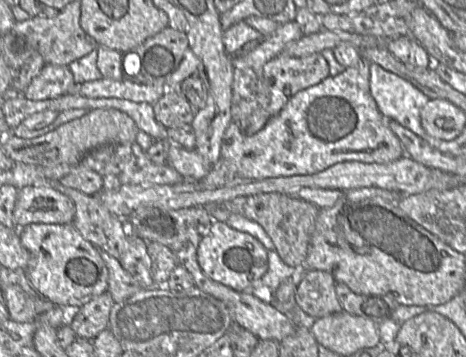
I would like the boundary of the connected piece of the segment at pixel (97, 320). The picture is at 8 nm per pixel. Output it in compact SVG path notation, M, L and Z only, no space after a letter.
M104 292L90 299L83 306L72 309L71 329L76 338L93 340L107 329L110 310L114 304L111 295Z

